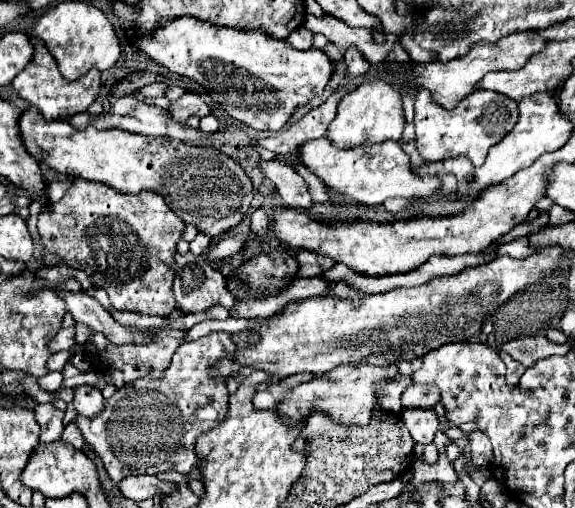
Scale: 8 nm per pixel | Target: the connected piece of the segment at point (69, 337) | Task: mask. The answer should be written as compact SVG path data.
M69 325L69 327L63 327L55 339L49 343L49 349L51 351L63 351L63 349L71 349L75 345L75 325Z

